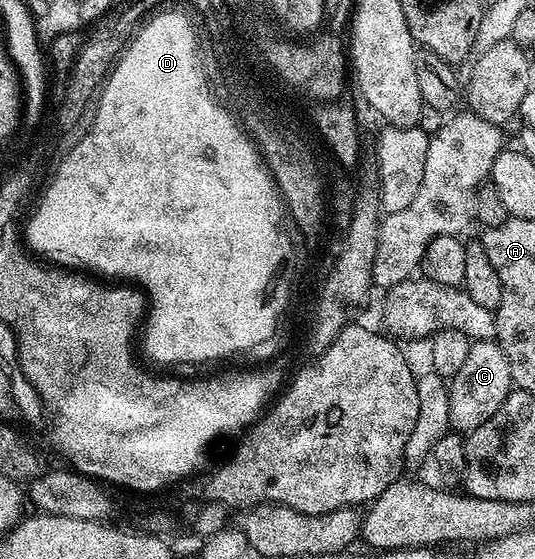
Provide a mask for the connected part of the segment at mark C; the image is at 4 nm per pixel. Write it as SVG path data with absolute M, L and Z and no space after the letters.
M497 340L475 341L471 344L460 371L456 371L456 375L449 378L448 384L450 386L448 399L450 428L466 435L471 429L480 427L480 423L492 419L496 411L500 411L500 403L508 399L514 380L510 374L508 359Z

